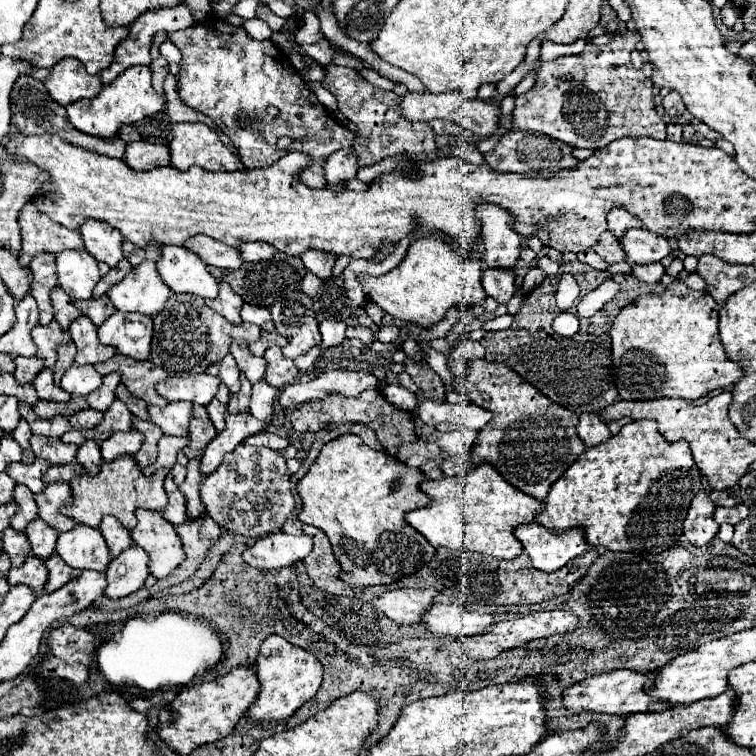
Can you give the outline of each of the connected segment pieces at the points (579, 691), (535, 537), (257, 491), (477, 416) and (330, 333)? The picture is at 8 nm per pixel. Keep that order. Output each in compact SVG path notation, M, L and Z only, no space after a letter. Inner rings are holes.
M617 669L601 675L593 675L581 683L575 683L573 687L567 687L563 691L563 705L573 715L579 715L583 711L591 713L609 713L609 715L633 715L633 713L649 713L649 711L665 711L667 703L653 701L653 697L645 691L645 687L651 687L653 681L649 675Z
M529 523L529 525L519 525L513 533L521 541L533 567L547 573L561 569L567 561L587 551L587 543L581 529L551 533L539 523Z
M243 443L237 445L235 451L227 453L223 463L209 477L205 477L201 485L201 501L205 505L205 513L233 535L257 539L279 531L295 507L285 463L287 459L273 449L249 447Z
M421 401L417 409L419 419L425 425L435 425L441 433L465 429L479 431L491 421L491 413L477 405L453 405L453 403L433 403L433 401Z
M321 321L319 323L319 331L321 331L321 345L319 349L325 351L325 349L333 349L337 345L341 345L345 341L345 329L347 325L343 321Z

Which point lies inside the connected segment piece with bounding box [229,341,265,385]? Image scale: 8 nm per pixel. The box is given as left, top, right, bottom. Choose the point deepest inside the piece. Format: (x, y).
(254, 367)

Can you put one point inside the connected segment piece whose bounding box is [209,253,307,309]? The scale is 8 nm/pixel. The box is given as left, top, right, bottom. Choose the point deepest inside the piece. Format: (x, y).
(262, 283)

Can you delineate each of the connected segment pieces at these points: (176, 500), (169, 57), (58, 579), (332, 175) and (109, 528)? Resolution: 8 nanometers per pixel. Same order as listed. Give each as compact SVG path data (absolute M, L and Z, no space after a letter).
M171 475L165 477L165 485L163 487L165 487L167 495L169 495L169 503L167 503L165 511L163 511L163 517L165 517L165 521L169 521L171 525L177 527L177 525L185 523L185 519L187 519L187 513L185 513L185 497L177 489L177 485L173 483L173 477Z
M166 40L160 46L160 52L168 63L179 63L182 59L180 51L175 48L175 45L170 40Z
M51 555L49 559L45 559L45 567L49 571L49 579L47 579L47 585L45 585L45 593L53 593L57 589L61 589L65 583L69 583L71 579L79 577L81 571L65 565L61 561L59 555Z
M341 149L325 161L325 177L329 185L337 185L341 181L353 179L357 171L359 171L357 153L353 153L353 149Z
M107 515L101 521L99 531L101 531L101 535L103 535L103 539L105 539L107 547L109 547L111 557L117 557L121 551L125 551L127 547L133 545L131 535L129 535L129 529L121 527L121 523L115 517L111 517L111 515Z

